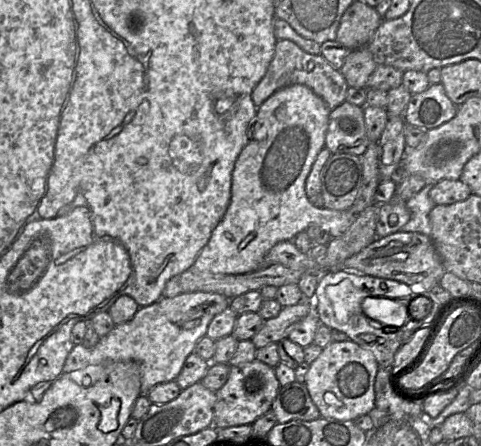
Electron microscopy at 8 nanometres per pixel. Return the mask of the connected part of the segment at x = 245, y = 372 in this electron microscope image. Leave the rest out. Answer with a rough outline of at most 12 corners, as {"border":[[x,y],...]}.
{"border":[[253,360],[231,367],[216,392],[221,430],[271,410],[274,368]]}

